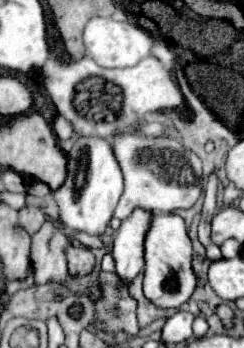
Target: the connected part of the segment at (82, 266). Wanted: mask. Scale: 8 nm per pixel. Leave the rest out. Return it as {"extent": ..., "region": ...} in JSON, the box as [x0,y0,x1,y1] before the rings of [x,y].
{"extent":[65,246,95,278],"region":[[[69,246],[65,254],[67,254],[67,264],[69,264],[69,274],[73,278],[81,278],[81,276],[87,276],[93,272],[95,256],[89,250]]]}

